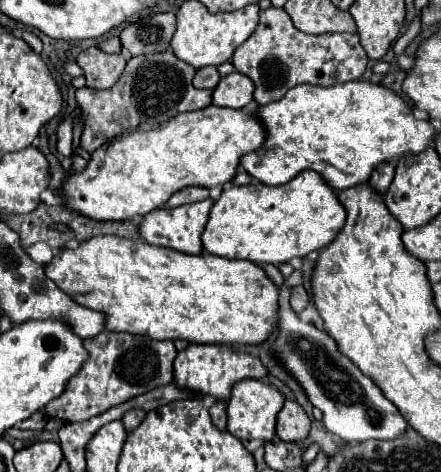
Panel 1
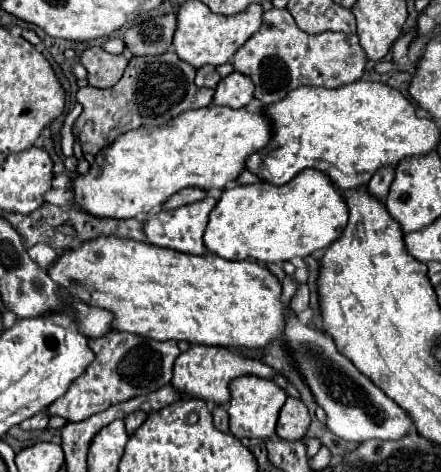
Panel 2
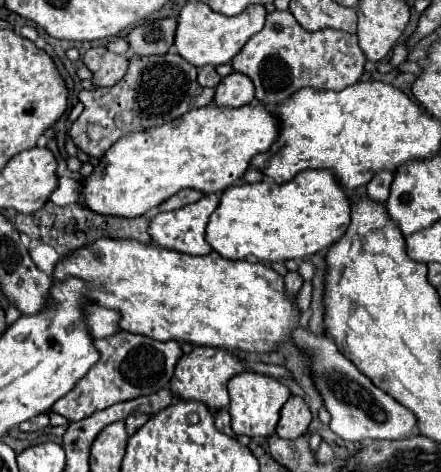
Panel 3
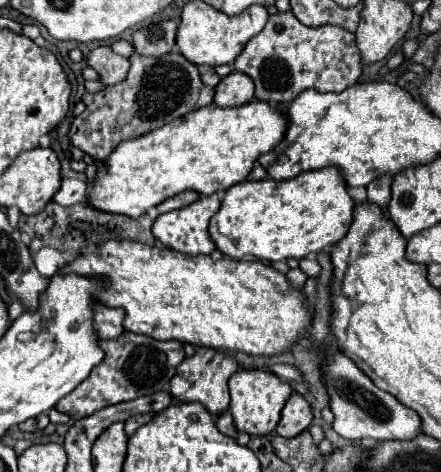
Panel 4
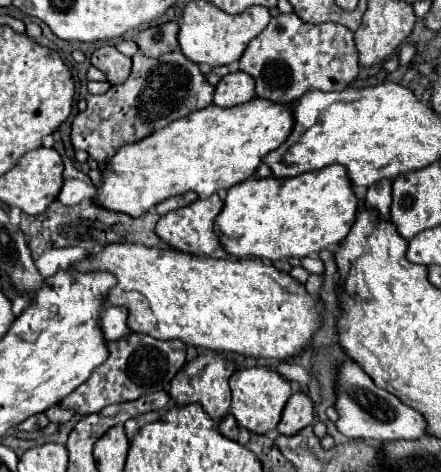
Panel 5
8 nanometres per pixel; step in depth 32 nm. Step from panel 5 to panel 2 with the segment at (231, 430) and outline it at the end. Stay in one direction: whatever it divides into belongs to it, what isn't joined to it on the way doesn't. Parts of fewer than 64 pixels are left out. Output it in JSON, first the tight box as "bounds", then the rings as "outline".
{"bounds":[212,406,228,432],"outline":[[[214,406],[212,408],[212,418],[214,418],[214,426],[220,430],[220,432],[228,432],[228,412],[226,412],[226,406]]]}

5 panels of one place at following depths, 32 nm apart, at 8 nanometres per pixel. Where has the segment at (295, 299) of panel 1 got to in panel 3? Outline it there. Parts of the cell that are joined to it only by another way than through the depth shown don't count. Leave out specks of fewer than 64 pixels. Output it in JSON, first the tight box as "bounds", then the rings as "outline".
{"bounds":[296,282,312,310],"outline":[[[304,282],[302,288],[300,288],[298,294],[296,294],[296,308],[308,310],[308,306],[310,306],[310,296],[312,296],[312,284],[310,284],[310,282]]]}

